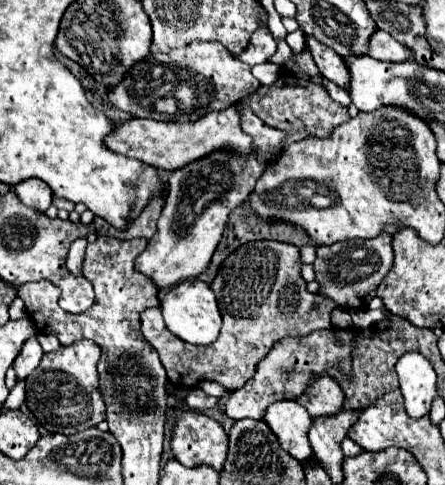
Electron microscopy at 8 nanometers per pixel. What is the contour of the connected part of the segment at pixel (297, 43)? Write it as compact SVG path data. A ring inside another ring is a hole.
M301 27L292 33L288 33L288 35L286 36L285 40L294 52L294 54L299 54L305 49L305 37L306 35L304 31L302 31Z

